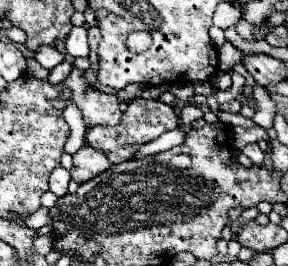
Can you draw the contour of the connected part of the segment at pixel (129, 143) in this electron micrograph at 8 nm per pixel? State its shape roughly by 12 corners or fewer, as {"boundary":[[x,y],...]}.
{"boundary":[[130,101],[114,127],[86,131],[86,143],[112,163],[178,127],[171,106]]}

